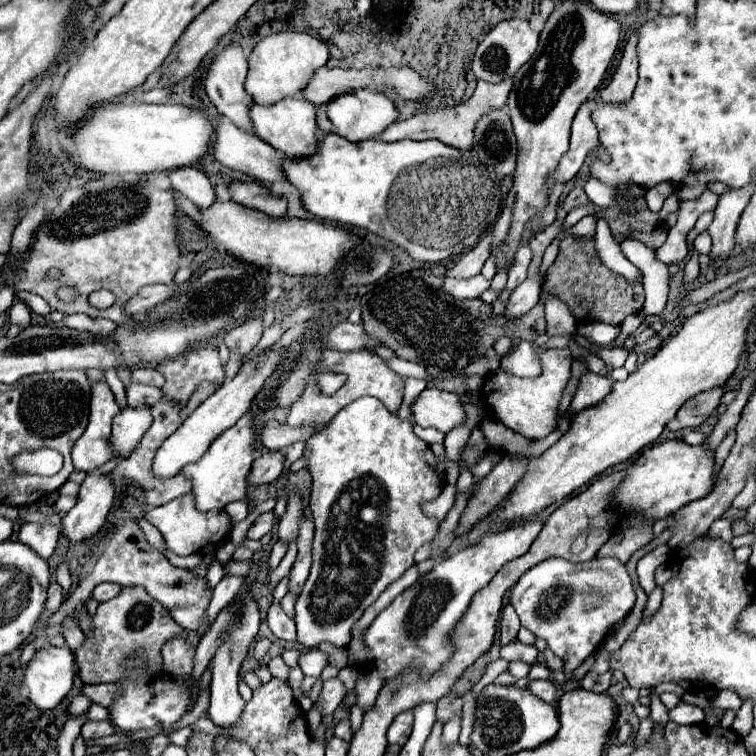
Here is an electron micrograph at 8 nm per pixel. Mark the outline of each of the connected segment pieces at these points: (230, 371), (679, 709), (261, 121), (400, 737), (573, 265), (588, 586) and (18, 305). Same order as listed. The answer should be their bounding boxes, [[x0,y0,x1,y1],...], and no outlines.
[[225,350,240,379],[669,704,705,724],[249,98,317,158],[387,710,413,746],[543,238,645,326],[511,558,635,680],[8,301,31,331]]

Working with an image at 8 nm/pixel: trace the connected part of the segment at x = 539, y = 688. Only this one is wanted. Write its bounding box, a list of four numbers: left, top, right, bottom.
[527,680,557,704]

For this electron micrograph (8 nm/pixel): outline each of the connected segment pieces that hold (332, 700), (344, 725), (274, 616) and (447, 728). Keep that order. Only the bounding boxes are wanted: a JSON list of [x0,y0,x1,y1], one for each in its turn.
[[317,678,347,714],[333,718,353,742],[267,604,295,642],[443,714,461,746]]

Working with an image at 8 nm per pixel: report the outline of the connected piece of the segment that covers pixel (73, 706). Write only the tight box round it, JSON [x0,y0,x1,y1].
[67,694,91,718]

